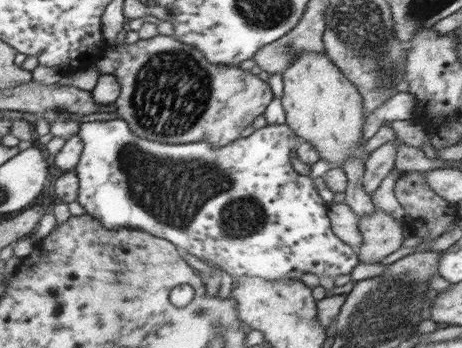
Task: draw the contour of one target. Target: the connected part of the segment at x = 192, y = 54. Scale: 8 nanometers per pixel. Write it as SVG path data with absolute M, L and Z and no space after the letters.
M156 35L129 45L108 47L93 66L99 75L116 77L120 94L113 105L133 135L158 143L206 141L210 148L224 148L266 109L272 93L257 75L237 66L210 64L204 57L194 47Z

